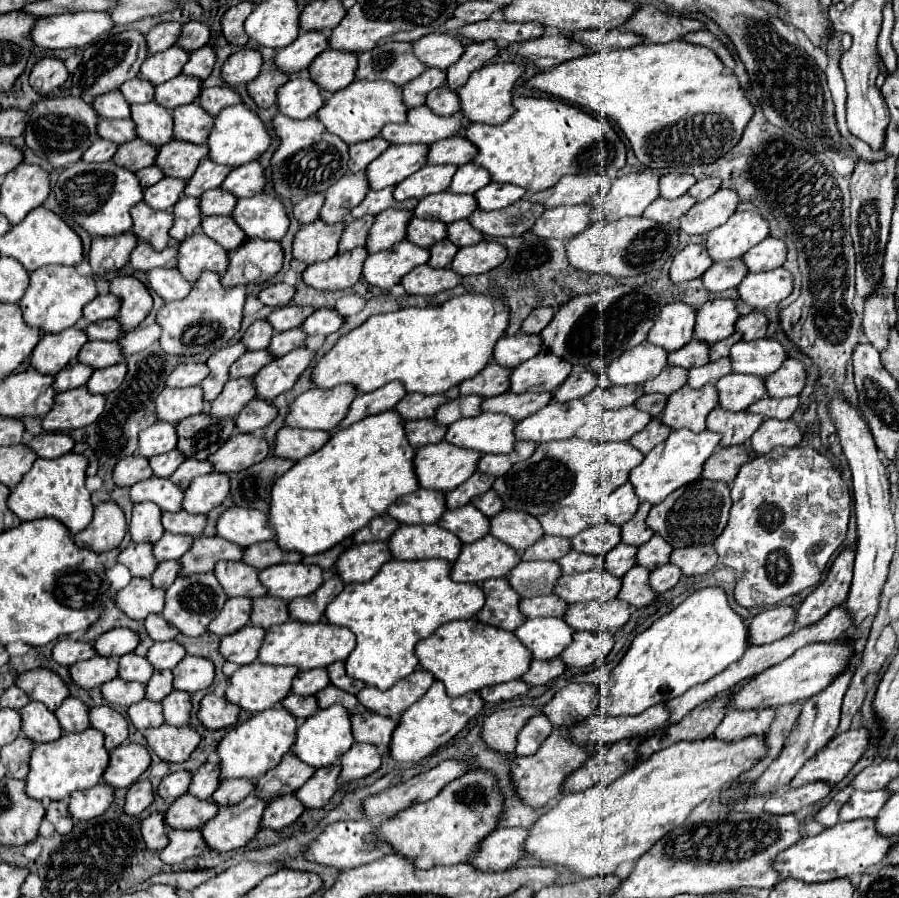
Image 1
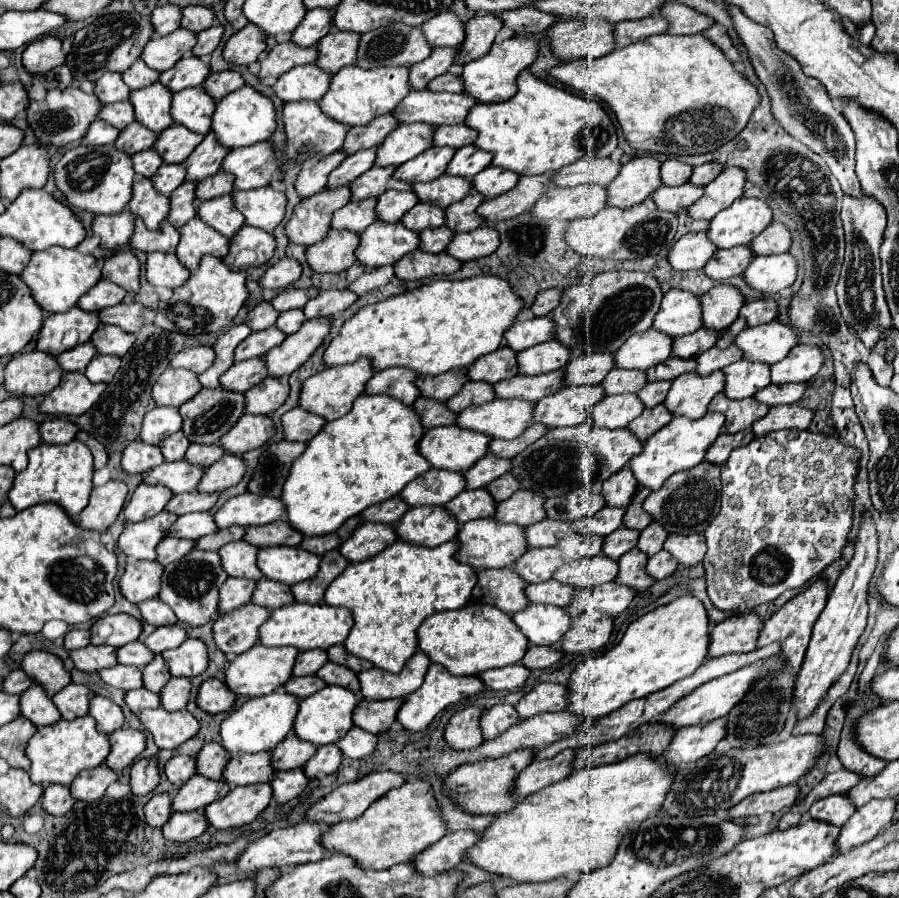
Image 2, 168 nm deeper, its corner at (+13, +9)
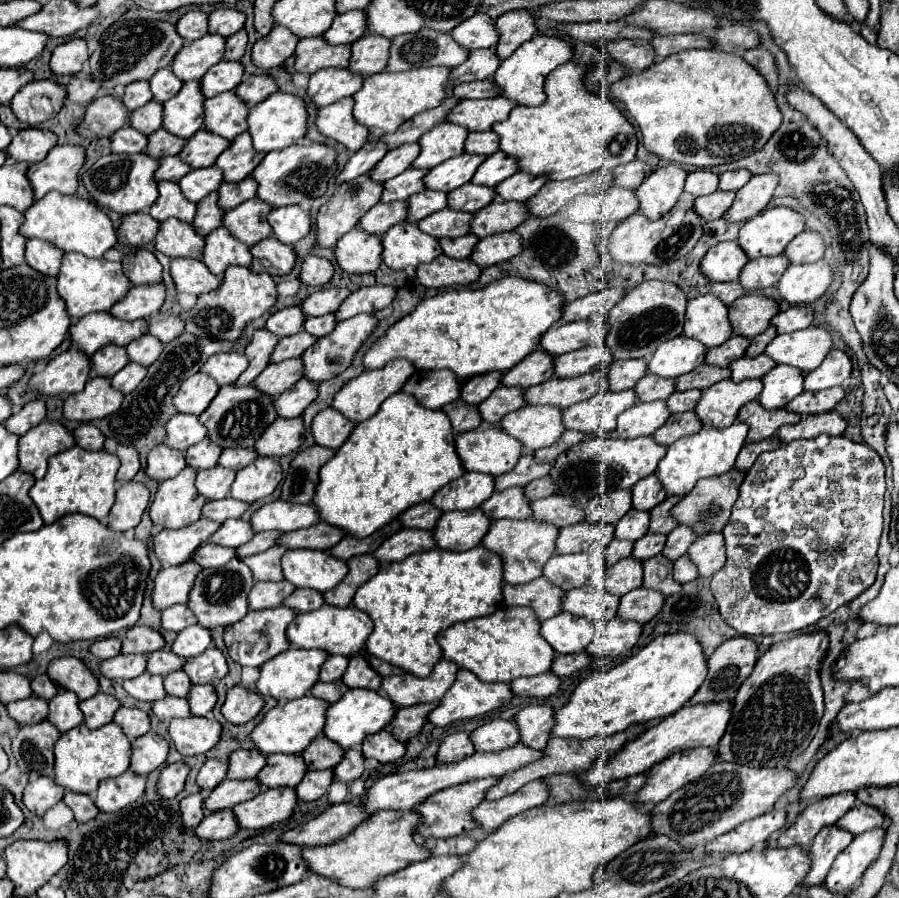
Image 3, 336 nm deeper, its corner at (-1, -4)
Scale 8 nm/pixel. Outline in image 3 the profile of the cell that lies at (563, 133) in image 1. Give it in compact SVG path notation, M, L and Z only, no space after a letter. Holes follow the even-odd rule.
M566 63L554 69L544 83L546 101L538 107L514 107L510 117L502 123L494 123L492 131L500 137L500 151L518 161L518 169L528 175L550 175L552 179L572 179L578 175L594 173L600 169L614 169L618 165L634 161L638 139L630 121L612 105L610 99L596 97L588 93L582 85L586 67L576 63Z

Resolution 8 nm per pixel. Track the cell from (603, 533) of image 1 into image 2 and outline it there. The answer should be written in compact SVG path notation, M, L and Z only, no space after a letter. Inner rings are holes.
M604 506L594 518L582 518L578 522L574 522L574 530L582 532L582 534L600 534L600 536L608 536L614 530L618 530L622 526L622 518L626 508L610 508Z

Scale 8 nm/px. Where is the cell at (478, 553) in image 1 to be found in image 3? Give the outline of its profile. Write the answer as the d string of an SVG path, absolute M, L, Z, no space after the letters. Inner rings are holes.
M500 519L500 521L492 521L488 533L482 539L482 547L500 555L506 583L522 585L542 575L544 563L556 553L556 547L554 547L556 535L558 535L558 529L552 527L550 523L536 523L532 519L524 519L524 521Z

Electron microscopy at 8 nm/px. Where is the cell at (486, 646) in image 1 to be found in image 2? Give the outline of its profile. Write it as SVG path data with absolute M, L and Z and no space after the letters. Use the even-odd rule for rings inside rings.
M468 604L454 612L436 612L428 616L418 628L418 648L426 652L432 662L444 664L454 676L480 676L492 668L518 664L524 658L528 646L530 644L526 642L526 636L518 630L518 626L514 626L512 616L490 604Z

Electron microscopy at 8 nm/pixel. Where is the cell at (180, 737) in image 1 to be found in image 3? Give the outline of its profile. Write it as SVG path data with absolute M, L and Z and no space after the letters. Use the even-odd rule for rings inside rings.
M186 717L172 719L168 725L168 735L182 757L200 755L210 751L220 739L220 723L206 717Z

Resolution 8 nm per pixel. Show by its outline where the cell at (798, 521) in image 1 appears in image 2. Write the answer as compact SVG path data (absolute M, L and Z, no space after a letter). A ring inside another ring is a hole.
M776 430L776 432L770 432L766 436L754 438L748 446L742 446L742 448L738 448L730 454L728 462L722 466L722 504L720 504L720 512L710 522L710 526L706 528L708 552L702 560L704 570L706 570L708 596L718 610L742 614L746 610L754 610L760 604L774 602L782 592L786 592L790 588L802 588L804 584L808 584L810 580L820 576L822 570L828 564L836 562L842 556L842 550L848 544L848 534L852 530L852 512L854 512L854 498L856 498L854 484L858 480L860 456L862 456L862 452L858 448L846 446L844 442L838 440L838 436L826 436L826 434L810 432L810 430Z

